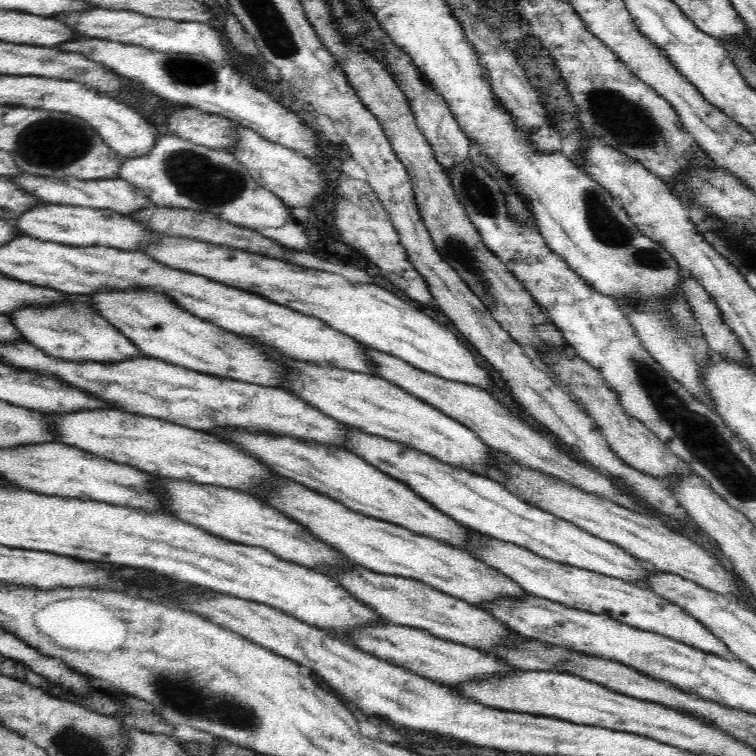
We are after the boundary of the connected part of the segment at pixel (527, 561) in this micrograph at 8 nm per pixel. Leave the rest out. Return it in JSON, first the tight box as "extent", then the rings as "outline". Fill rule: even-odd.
{"extent":[468,538,734,659],"outline":[[[470,538],[468,554],[484,561],[486,565],[496,568],[508,578],[512,578],[531,596],[546,598],[550,602],[558,602],[574,610],[583,610],[590,614],[603,614],[636,630],[647,630],[661,634],[676,642],[702,650],[706,654],[714,654],[718,658],[734,659],[734,653],[722,639],[716,637],[704,624],[688,614],[688,611],[668,599],[664,599],[648,589],[630,585],[618,579],[606,577],[588,570],[581,570],[560,562],[544,560],[519,546],[496,540],[495,538]]]}

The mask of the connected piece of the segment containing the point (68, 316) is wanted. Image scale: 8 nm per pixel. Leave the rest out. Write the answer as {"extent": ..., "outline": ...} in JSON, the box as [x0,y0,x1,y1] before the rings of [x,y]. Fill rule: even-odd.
{"extent":[12,306,145,364],"outline":[[[62,306],[46,310],[22,310],[12,316],[18,330],[26,336],[28,343],[42,354],[62,362],[96,362],[116,364],[132,358],[144,358],[145,354],[105,318],[92,314],[87,306]]]}

